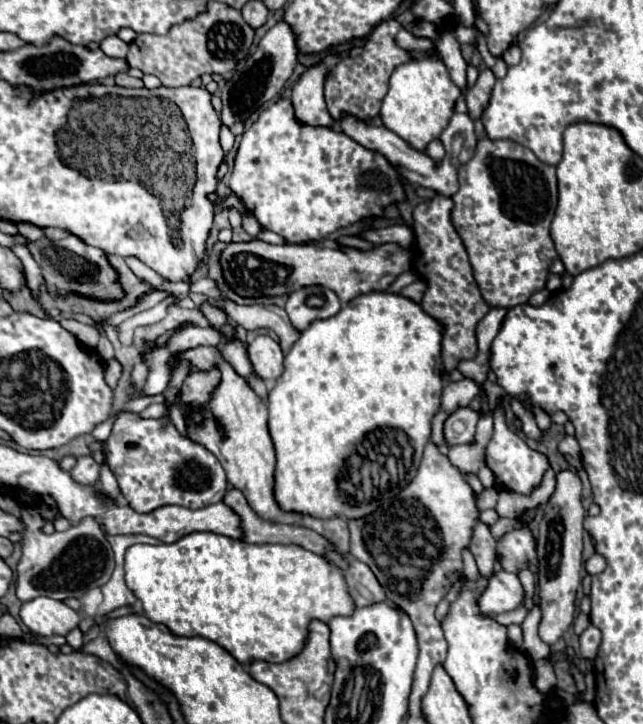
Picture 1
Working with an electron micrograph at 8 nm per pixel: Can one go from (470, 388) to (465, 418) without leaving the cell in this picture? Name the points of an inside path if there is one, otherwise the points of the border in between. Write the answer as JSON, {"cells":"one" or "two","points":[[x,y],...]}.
{"cells":"two","points":[[446,444],[443,434],[445,420],[449,417],[449,414],[452,414],[456,409],[460,409],[460,407],[469,405]]}

